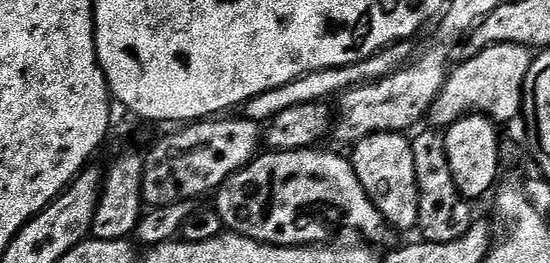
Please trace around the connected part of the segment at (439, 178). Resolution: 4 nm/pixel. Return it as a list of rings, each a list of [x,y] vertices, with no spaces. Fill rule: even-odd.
[[[440,130],[417,131],[411,137],[412,153],[414,154],[414,178],[418,180],[418,222],[416,228],[421,232],[423,239],[427,242],[454,242],[454,238],[462,238],[466,230],[474,223],[472,216],[473,205],[454,186],[454,174],[450,174],[450,162],[446,158],[446,142],[444,132]]]

